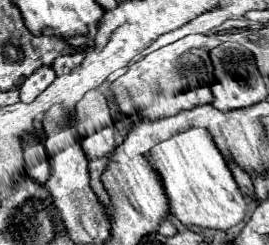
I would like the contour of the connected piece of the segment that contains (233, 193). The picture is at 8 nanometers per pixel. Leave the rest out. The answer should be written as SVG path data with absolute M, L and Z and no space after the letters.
M186 129L150 149L150 165L162 181L170 213L186 227L198 225L208 229L230 229L246 215L246 201L206 129Z

